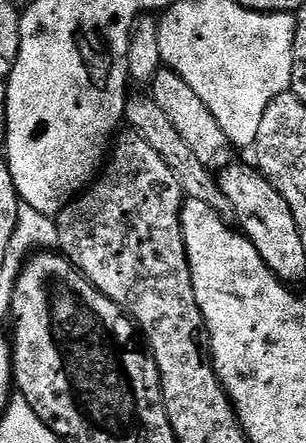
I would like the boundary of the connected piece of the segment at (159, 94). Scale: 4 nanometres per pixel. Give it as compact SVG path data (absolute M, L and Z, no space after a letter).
M163 67L154 77L149 91L152 91L151 99L163 110L168 121L177 130L177 134L187 143L202 165L212 171L229 167L233 159L231 158L231 142L227 140L225 132L219 127L217 117L211 115L210 109L202 102L198 93L192 91L190 85L181 76Z

